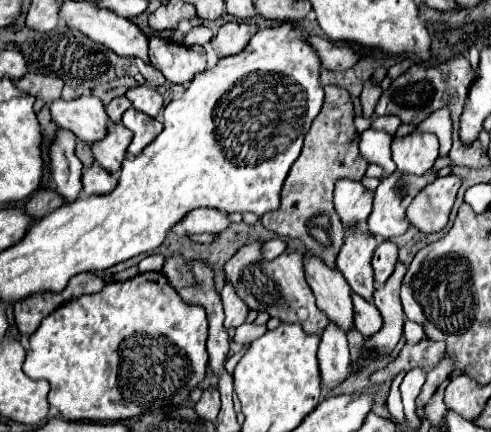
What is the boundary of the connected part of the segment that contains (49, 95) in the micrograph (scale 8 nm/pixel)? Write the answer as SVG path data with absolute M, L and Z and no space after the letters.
M25 74L23 78L19 78L17 82L17 88L27 92L27 94L33 94L37 100L35 100L35 110L39 112L45 104L51 104L53 100L61 98L61 90L63 90L63 80L57 78L57 76L45 76L45 74Z

